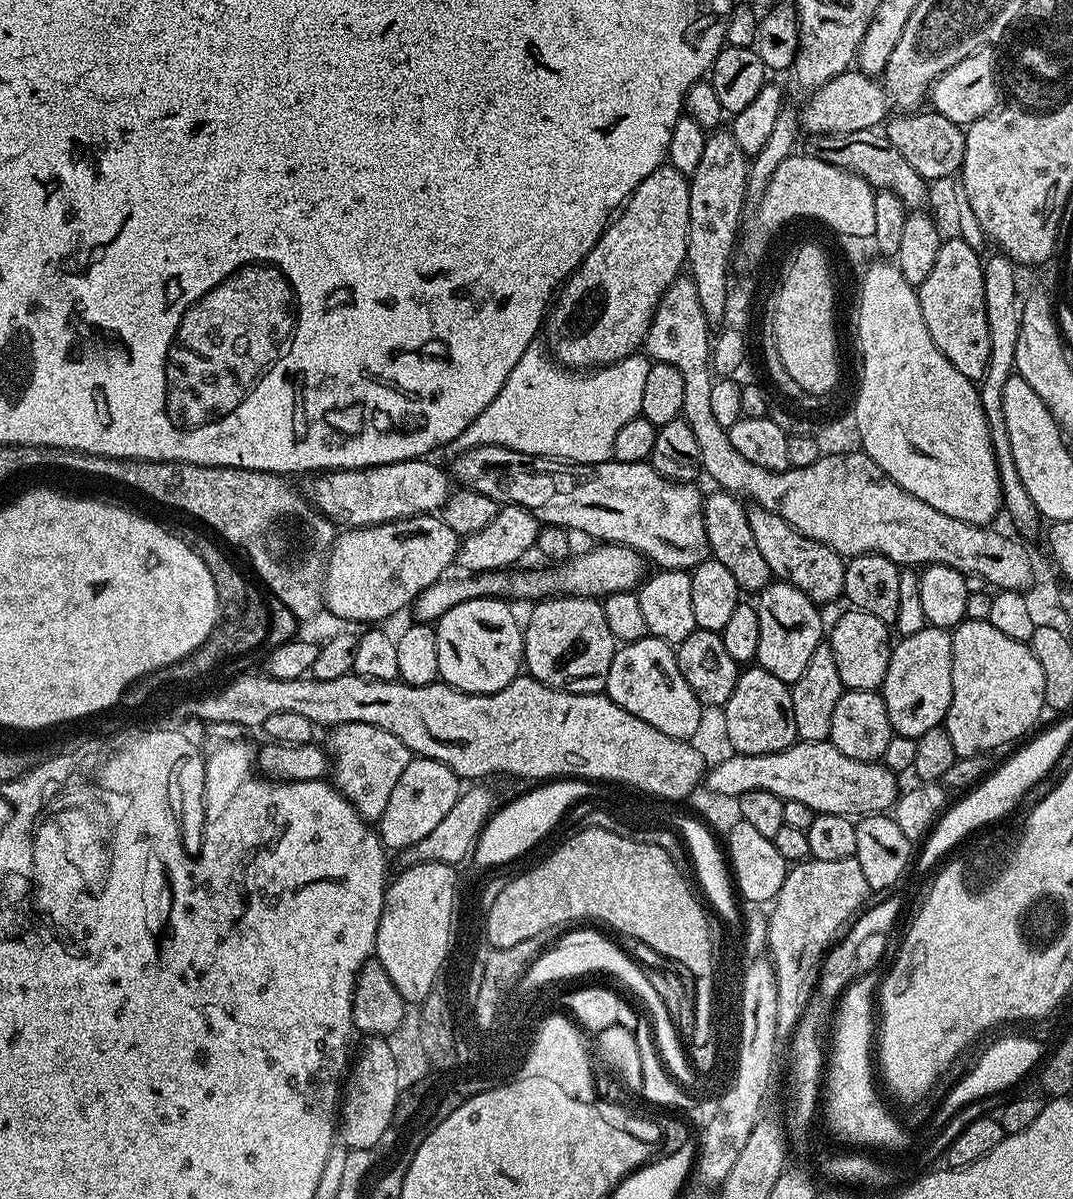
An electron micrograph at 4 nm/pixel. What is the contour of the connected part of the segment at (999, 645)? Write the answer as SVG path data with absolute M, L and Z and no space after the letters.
M965 618L951 629L951 634L952 697L950 710L942 726L946 734L950 734L950 742L954 742L957 757L996 752L1011 740L1019 741L1027 737L1037 727L1035 724L1040 720L1040 711L1045 711L1046 708L1046 681L1042 678L1042 666L1038 663L1038 658L1034 658L1031 647L1025 641L1006 638L1006 634L1002 634L1002 630L998 630L998 626L994 626L989 620Z

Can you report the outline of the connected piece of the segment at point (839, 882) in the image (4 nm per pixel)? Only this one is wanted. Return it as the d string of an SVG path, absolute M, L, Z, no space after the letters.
M855 856L838 858L838 862L809 858L789 867L788 877L782 882L782 890L778 890L768 914L766 951L778 982L777 1034L780 1038L792 1035L816 988L820 966L829 948L845 931L849 921L865 907L864 899L868 895L866 874L862 874L862 866Z

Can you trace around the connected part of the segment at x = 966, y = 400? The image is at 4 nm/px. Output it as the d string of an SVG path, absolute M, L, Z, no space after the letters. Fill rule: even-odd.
M882 262L886 264L869 263L863 269L864 281L860 284L860 313L856 316L856 332L860 335L860 356L864 359L864 369L860 372L860 389L856 392L856 407L854 413L858 420L858 429L861 434L860 448L873 460L877 466L884 471L884 475L888 476L898 486L902 486L902 490L906 490L910 494L914 494L914 498L922 498L922 502L926 502L926 506L934 506L934 510L938 510L942 514L950 514L950 518L958 518L967 524L979 524L981 526L988 526L993 523L992 519L996 515L1001 515L1002 512L1002 499L1000 493L1000 479L998 478L998 470L994 462L994 446L990 446L990 426L986 422L986 414L982 410L982 402L980 401L980 389L973 381L966 378L966 374L958 374L958 370L954 370L954 366L950 366L950 362L942 354L942 350L938 350L938 346L934 346L934 338L930 338L930 330L926 330L926 322L922 322L922 306L920 305L920 297L917 289L910 282L906 282L906 278L902 278L899 268L895 263Z

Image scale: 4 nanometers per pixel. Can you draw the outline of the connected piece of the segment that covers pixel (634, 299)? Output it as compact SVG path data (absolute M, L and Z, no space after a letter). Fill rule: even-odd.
M667 162L661 164L658 170L654 170L654 174L650 174L650 178L643 180L632 191L632 195L628 197L626 203L619 209L618 215L604 229L604 233L600 235L598 242L590 250L590 254L586 254L586 258L576 267L575 272L568 277L563 287L559 289L558 295L555 297L554 303L551 305L546 317L546 336L548 332L546 344L550 349L551 355L559 363L573 370L591 370L593 368L603 368L606 364L613 364L622 358L641 351L652 316L656 312L656 307L660 305L661 298L664 297L669 286L676 281L676 277L681 275L688 259L688 227L690 226L689 183L689 177L685 173L679 172L677 168L672 167Z

